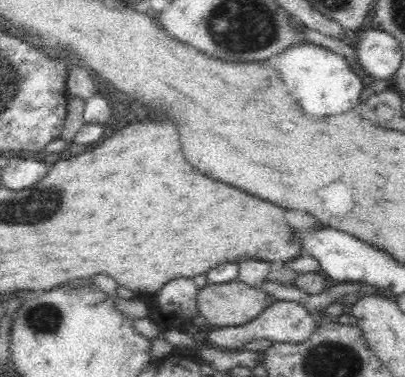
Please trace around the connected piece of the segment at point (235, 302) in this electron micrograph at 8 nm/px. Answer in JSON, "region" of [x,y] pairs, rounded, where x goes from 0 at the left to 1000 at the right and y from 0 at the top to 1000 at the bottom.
{"region":[[[585,740],[563,751],[511,753],[494,764],[486,785],[486,820],[523,870],[541,870],[610,859],[644,836],[649,820],[674,801],[679,793],[654,777],[642,759],[617,761]]]}

